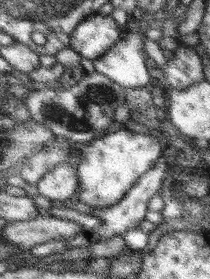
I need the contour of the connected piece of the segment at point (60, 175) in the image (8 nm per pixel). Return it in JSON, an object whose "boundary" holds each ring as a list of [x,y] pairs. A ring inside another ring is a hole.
{"boundary":[[[68,162],[57,164],[51,171],[39,178],[37,189],[51,201],[72,199],[78,191],[78,175]]]}

